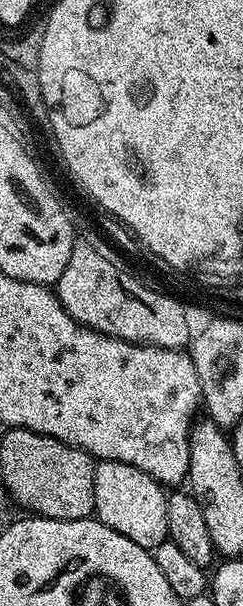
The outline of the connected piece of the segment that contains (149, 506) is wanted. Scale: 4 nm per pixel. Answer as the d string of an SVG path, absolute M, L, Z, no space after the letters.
M97 461L95 465L95 517L102 524L114 528L114 532L122 532L126 540L134 540L134 544L144 550L153 551L158 544L169 541L166 528L168 494L165 487L146 472L142 472L142 468L134 468L134 464Z

